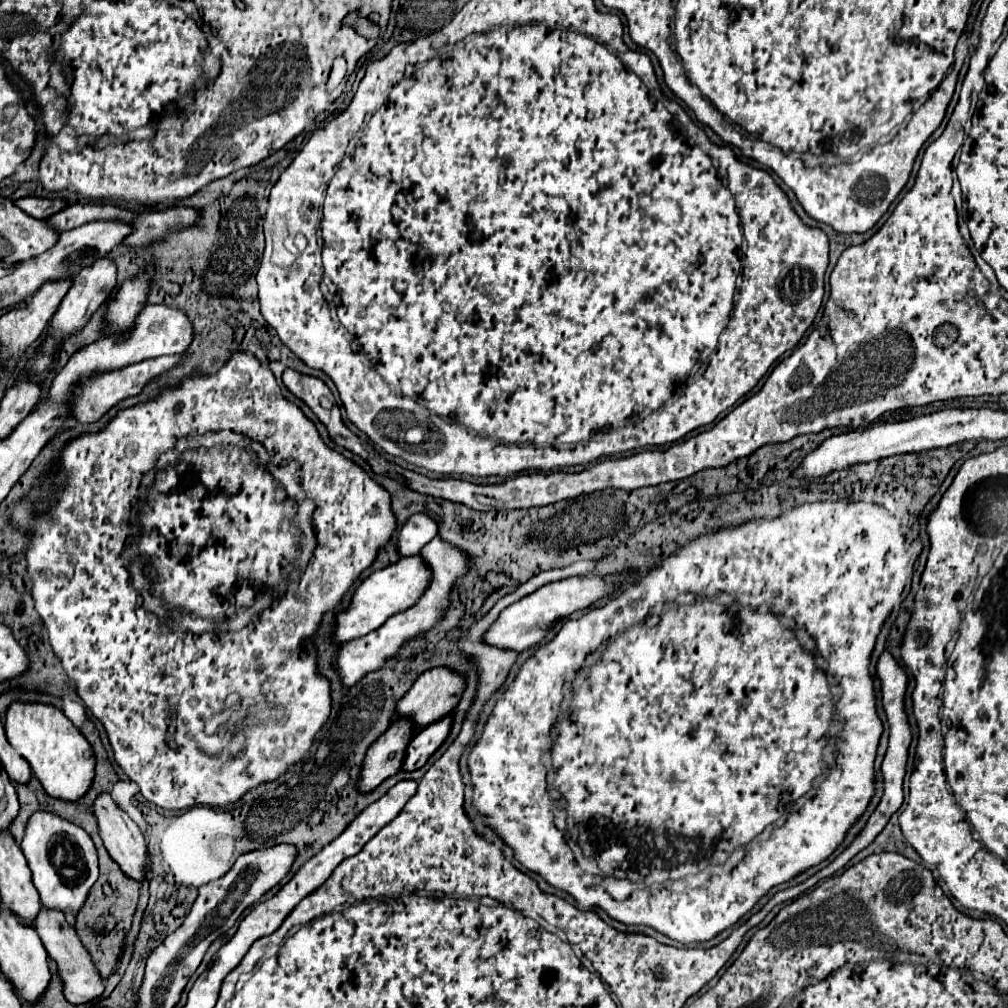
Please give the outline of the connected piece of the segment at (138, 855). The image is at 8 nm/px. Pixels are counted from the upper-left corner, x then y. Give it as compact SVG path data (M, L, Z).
M101 793L95 799L93 813L95 813L95 819L99 823L99 833L101 833L103 845L109 851L109 855L119 863L123 873L141 881L143 875L147 873L147 845L145 845L145 839L143 839L143 833L141 833L139 825L111 799L109 793Z

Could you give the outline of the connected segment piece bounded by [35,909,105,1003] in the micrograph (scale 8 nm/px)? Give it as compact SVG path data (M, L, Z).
M41 909L41 913L37 913L35 917L35 931L39 933L47 953L55 959L59 975L63 979L65 985L65 997L71 1003L87 1003L95 997L99 997L103 993L103 979L97 971L97 967L93 965L87 949L81 945L75 929L65 921L65 915L59 913L57 909Z

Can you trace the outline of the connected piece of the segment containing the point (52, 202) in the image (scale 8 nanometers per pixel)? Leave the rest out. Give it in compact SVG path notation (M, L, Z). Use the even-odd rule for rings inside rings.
M23 197L23 199L17 199L15 205L25 211L27 215L35 217L35 219L47 219L51 217L53 213L61 211L65 207L65 201L61 199L39 199L39 197Z

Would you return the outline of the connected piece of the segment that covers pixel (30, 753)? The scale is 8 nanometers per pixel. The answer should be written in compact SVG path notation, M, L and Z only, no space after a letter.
M15 701L5 713L5 731L9 743L29 761L33 775L41 781L51 797L77 801L87 793L93 781L95 755L83 733L67 719L67 715L49 703Z

